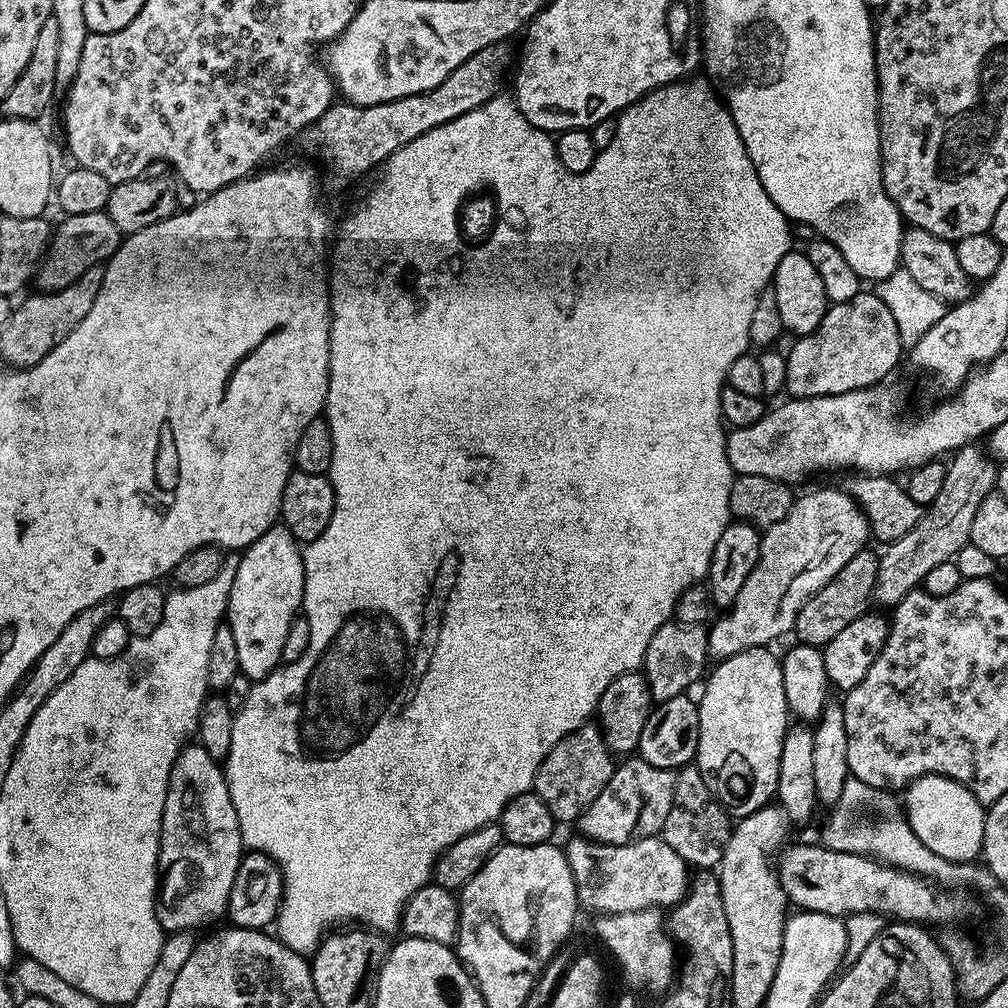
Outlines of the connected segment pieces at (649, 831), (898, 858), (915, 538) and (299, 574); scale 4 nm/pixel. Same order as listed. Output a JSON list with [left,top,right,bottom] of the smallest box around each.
[[578,758,676,844],[822,778,993,890],[872,443,997,610],[226,526,304,681]]

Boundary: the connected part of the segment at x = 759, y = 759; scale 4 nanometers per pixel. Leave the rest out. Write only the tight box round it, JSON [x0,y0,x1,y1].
[694,647,790,818]

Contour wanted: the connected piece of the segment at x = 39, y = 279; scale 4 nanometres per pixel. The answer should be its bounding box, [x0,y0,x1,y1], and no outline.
[34,211,122,292]

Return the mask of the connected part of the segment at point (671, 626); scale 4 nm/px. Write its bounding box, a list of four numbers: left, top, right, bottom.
[642,622,709,702]

